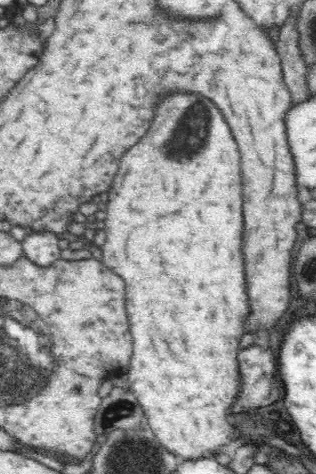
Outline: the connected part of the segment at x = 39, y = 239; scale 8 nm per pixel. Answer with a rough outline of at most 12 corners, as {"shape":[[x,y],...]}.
{"shape":[[55,233],[27,234],[25,257],[47,267],[61,257]]}

